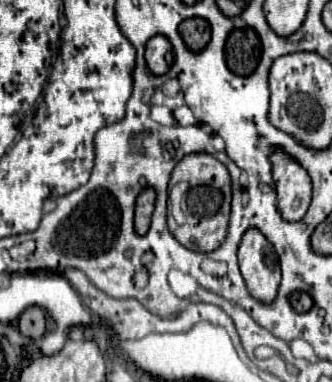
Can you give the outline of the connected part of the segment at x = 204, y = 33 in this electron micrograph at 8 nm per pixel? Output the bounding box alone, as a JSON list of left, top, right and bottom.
[180,18,210,52]

